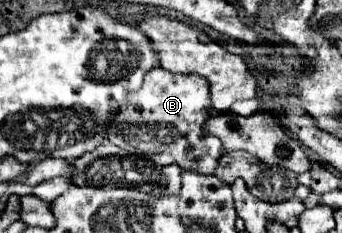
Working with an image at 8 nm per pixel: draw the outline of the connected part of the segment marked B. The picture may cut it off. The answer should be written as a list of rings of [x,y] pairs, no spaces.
[[[153,66],[139,90],[129,92],[121,110],[107,124],[107,138],[131,154],[143,156],[159,166],[179,164],[183,170],[213,174],[217,160],[223,156],[219,138],[203,134],[203,120],[209,108],[209,86],[197,74],[171,74],[161,66]]]

